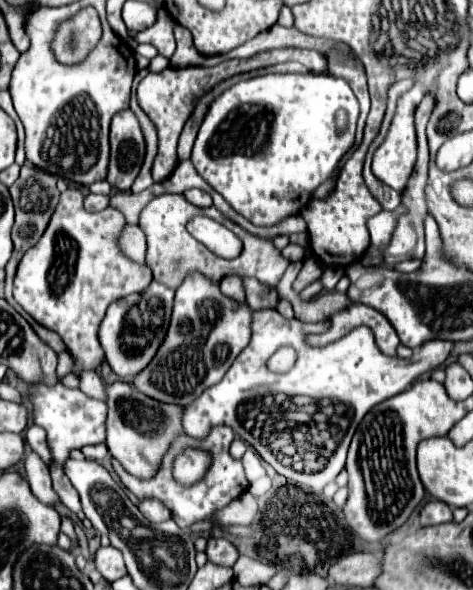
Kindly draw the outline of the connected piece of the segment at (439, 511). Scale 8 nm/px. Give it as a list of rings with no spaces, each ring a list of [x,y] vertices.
[[[440,500],[428,502],[420,510],[420,522],[422,522],[422,526],[434,526],[434,524],[452,522],[452,510],[450,510],[450,506],[446,502],[440,502]]]

